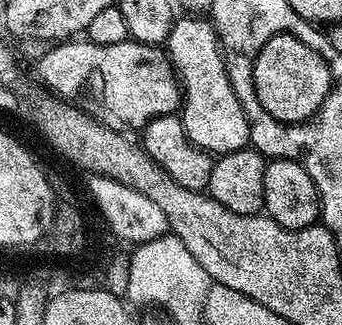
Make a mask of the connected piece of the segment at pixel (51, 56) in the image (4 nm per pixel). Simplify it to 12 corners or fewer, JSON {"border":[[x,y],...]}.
{"border":[[128,38],[56,43],[39,60],[52,97],[141,130],[178,113],[164,49]]}

